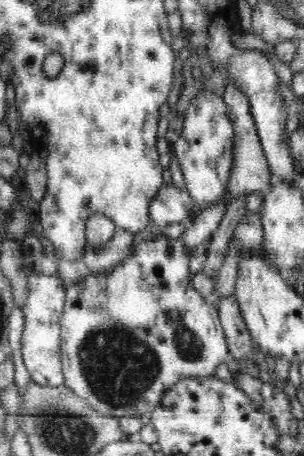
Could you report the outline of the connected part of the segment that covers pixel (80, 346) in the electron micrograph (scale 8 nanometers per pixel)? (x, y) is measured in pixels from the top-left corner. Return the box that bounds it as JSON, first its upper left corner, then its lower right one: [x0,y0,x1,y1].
[60,82,273,419]

